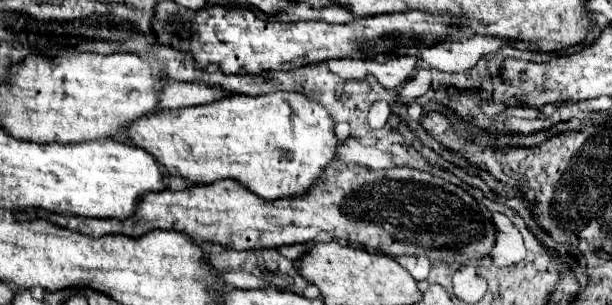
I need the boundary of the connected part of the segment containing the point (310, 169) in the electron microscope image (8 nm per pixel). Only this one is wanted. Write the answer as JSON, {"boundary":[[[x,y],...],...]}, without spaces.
{"boundary":[[[284,91],[264,95],[228,95],[204,105],[164,109],[160,115],[138,119],[124,133],[136,147],[148,151],[170,175],[178,175],[188,183],[234,179],[268,201],[304,195],[308,187],[324,173],[328,163],[332,163],[336,145],[342,143],[334,133],[334,123],[328,111],[320,103],[308,99],[306,95]]]}

